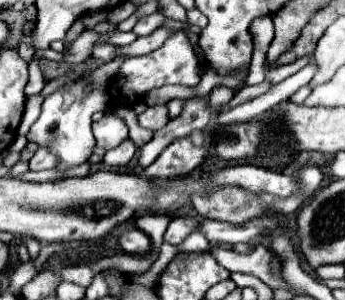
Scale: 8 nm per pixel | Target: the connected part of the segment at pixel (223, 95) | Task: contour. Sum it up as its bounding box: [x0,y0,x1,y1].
[210,87,234,109]

